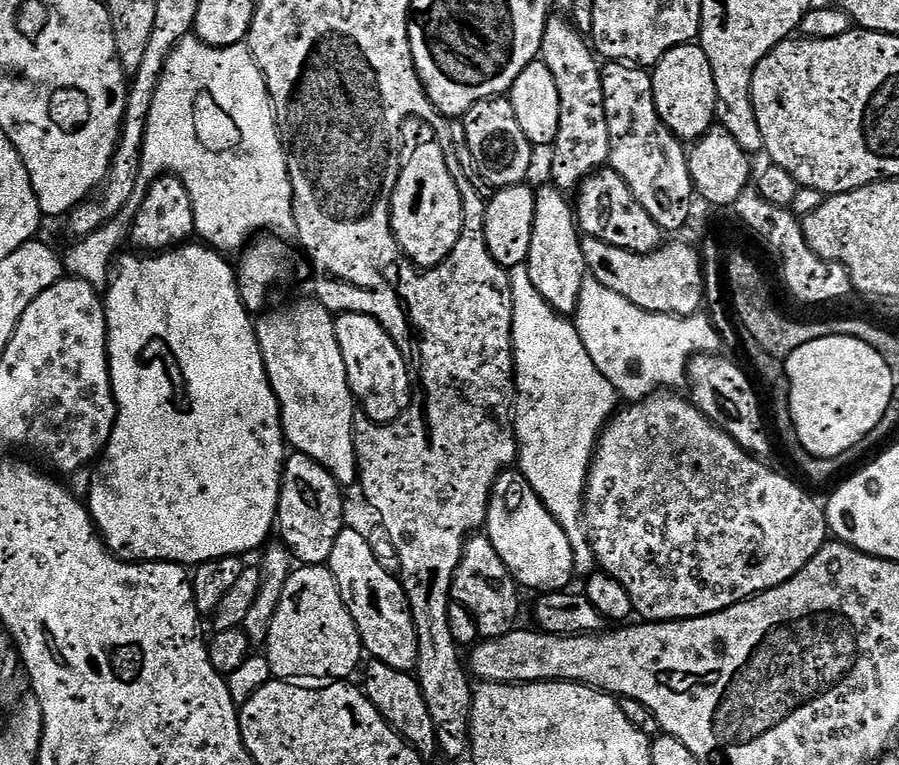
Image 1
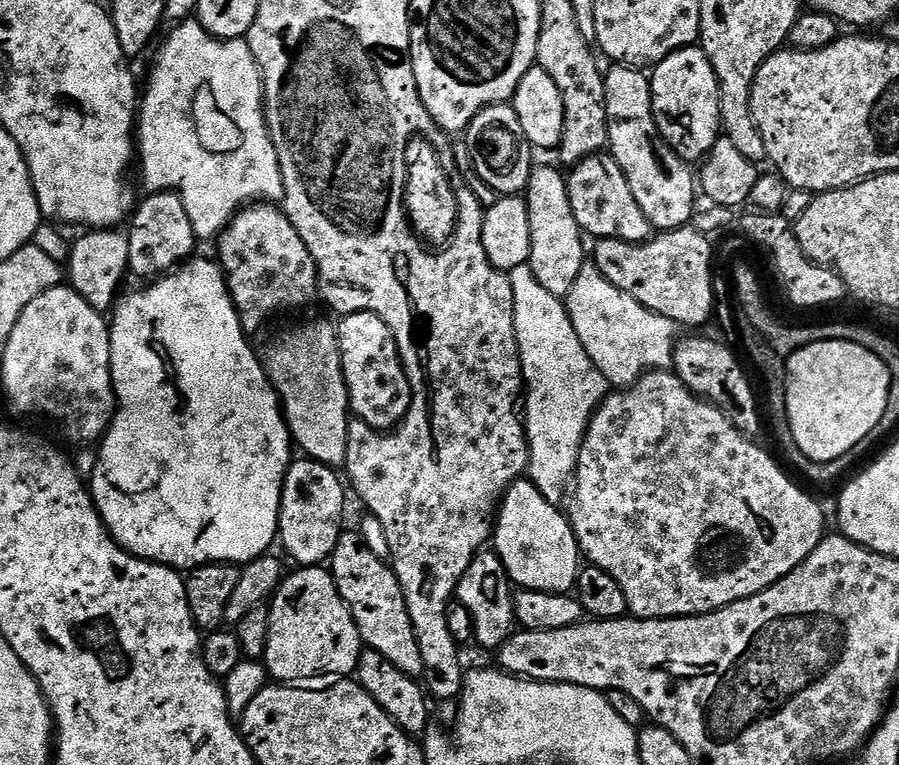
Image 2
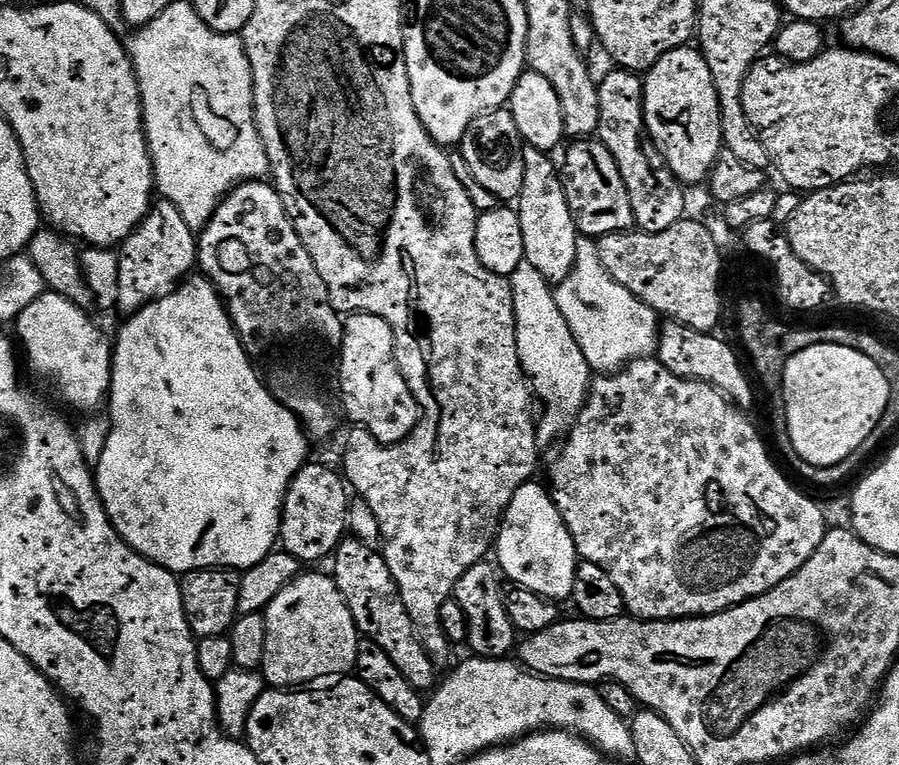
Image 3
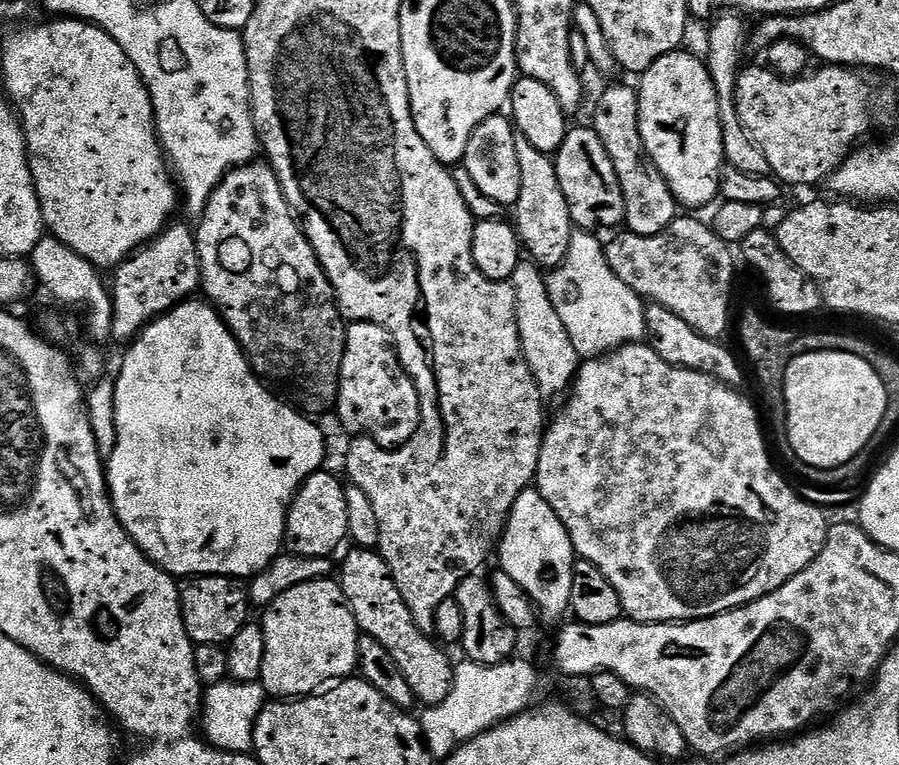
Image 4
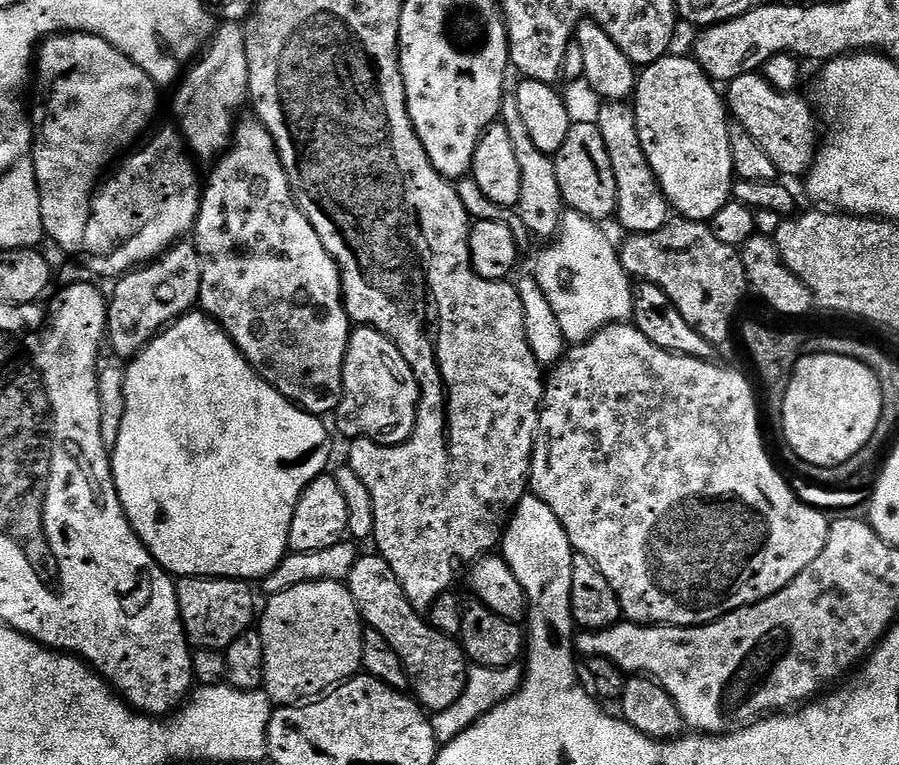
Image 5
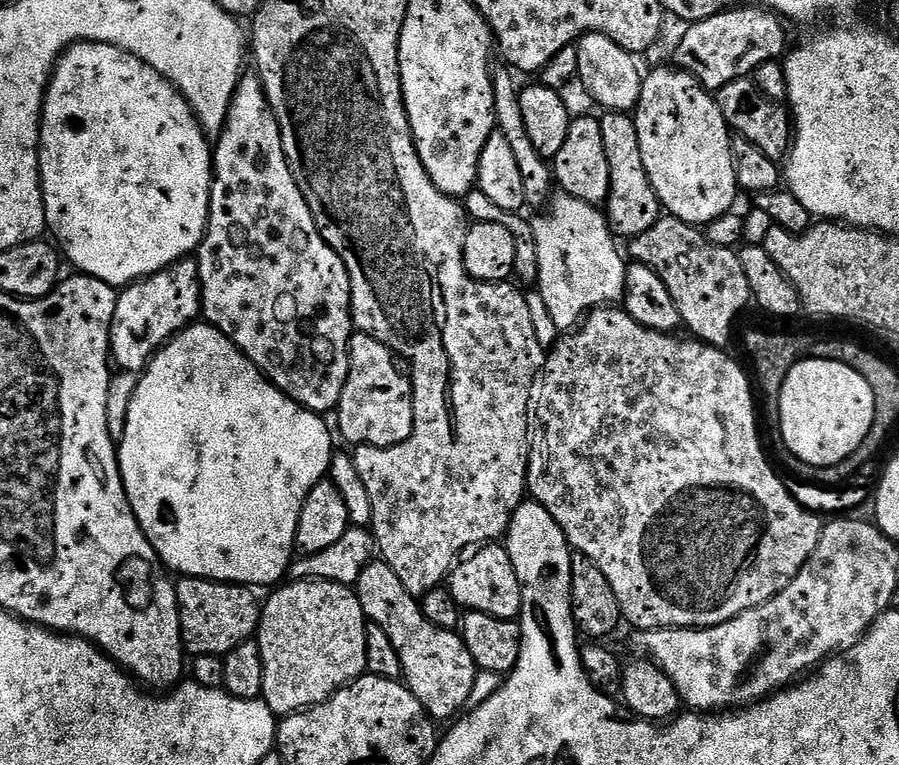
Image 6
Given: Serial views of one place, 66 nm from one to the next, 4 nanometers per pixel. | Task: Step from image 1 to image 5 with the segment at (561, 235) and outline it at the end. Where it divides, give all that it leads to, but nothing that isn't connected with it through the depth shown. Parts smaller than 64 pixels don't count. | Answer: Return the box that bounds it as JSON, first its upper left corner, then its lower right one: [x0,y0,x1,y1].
[499,95,566,242]

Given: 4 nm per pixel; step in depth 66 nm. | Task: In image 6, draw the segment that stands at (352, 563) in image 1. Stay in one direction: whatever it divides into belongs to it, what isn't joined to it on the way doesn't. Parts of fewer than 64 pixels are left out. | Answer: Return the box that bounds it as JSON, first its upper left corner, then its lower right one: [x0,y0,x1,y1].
[354,558,478,721]

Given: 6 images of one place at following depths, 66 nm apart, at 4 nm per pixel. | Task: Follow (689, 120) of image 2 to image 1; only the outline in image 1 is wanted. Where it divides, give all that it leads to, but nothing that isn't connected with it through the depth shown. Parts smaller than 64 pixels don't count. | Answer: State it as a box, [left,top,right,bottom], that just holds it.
[650,43,716,142]

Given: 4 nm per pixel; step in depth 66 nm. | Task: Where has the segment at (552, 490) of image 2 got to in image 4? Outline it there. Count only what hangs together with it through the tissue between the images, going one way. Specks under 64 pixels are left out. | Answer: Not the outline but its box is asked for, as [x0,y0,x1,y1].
[510,261,580,395]

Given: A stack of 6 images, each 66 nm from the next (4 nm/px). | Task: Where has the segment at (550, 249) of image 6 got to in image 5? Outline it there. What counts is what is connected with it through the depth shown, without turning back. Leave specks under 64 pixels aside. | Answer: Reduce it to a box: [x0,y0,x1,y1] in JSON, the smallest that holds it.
[534,210,634,345]

